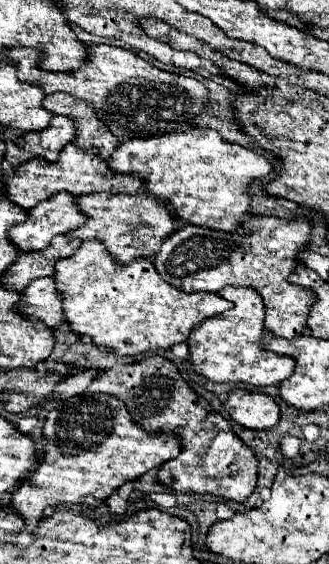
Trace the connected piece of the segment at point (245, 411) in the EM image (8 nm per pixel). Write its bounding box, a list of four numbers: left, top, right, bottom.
[225,388,281,430]

